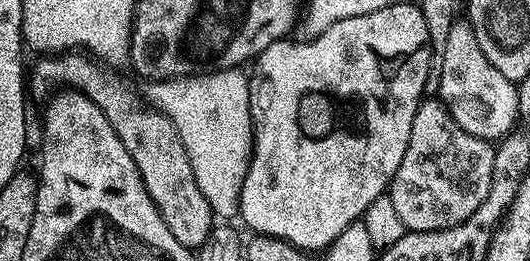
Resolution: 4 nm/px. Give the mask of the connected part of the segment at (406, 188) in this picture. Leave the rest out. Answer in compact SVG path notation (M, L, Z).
M426 98L422 101L411 123L411 133L405 140L403 161L399 161L399 169L387 188L395 213L399 215L406 231L442 231L471 218L475 209L483 205L491 189L494 150L494 144L490 140L475 137L460 127L441 106L438 98Z

